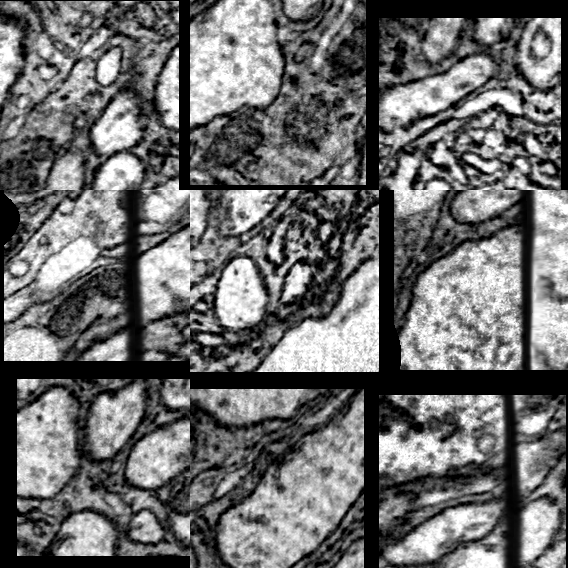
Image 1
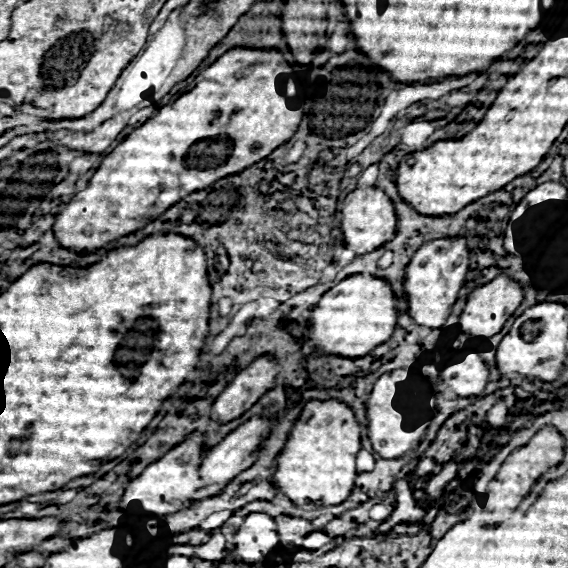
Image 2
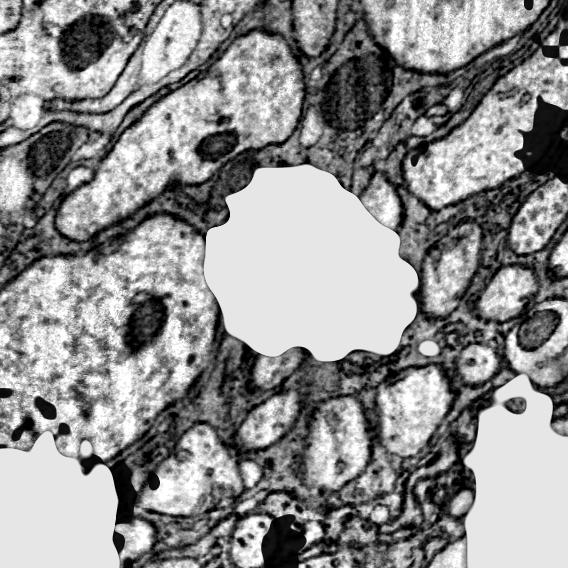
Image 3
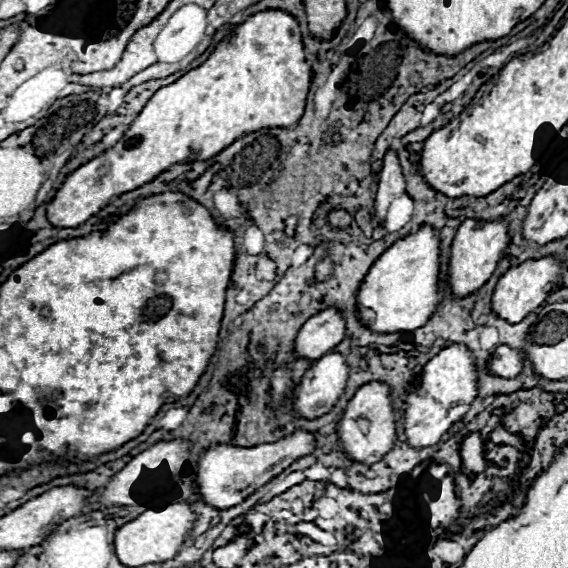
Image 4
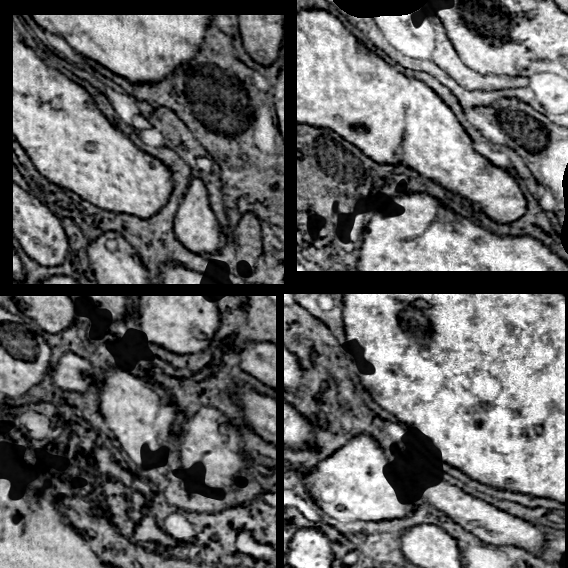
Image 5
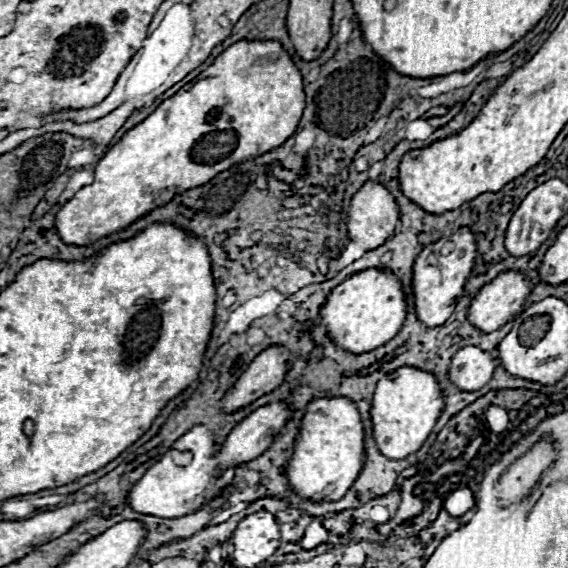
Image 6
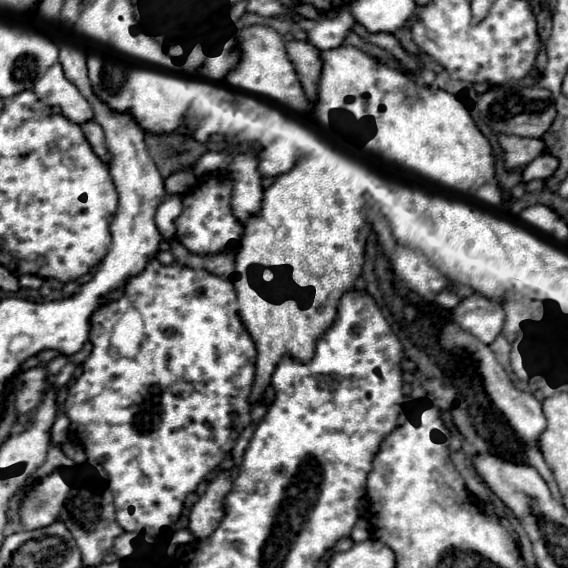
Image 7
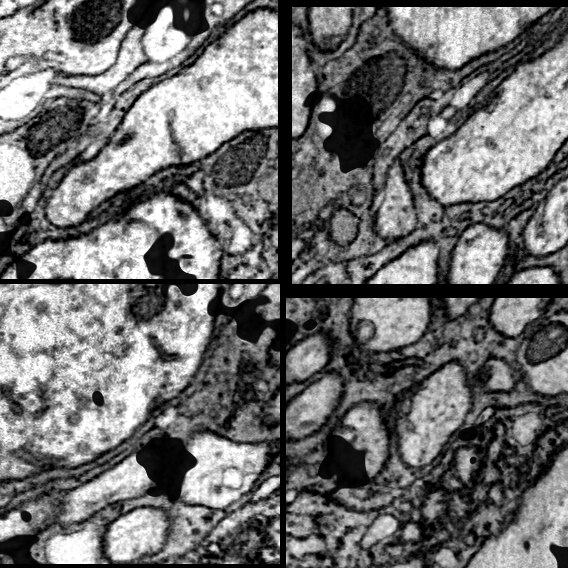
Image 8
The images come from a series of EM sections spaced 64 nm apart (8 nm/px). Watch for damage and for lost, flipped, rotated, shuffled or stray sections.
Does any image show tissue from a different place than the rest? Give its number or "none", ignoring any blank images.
7

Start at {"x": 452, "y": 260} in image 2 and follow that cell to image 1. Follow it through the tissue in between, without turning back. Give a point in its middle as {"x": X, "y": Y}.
{"x": 115, "y": 415}

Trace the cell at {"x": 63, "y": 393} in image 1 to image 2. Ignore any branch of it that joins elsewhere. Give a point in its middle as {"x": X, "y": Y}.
{"x": 359, "y": 315}

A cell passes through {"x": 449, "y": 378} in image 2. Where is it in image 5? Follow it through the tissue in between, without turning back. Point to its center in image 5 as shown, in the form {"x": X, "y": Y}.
{"x": 71, "y": 373}

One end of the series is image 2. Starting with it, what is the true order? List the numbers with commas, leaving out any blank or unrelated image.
2, 6, 3, 5, 8, 4, 1

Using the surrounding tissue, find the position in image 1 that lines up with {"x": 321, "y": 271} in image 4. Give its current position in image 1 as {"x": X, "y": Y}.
{"x": 105, "y": 74}

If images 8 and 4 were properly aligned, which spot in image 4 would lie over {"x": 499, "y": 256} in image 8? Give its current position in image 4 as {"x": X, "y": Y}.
{"x": 491, "y": 250}

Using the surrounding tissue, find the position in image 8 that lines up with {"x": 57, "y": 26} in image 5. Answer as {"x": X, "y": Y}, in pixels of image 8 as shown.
{"x": 530, "y": 18}

